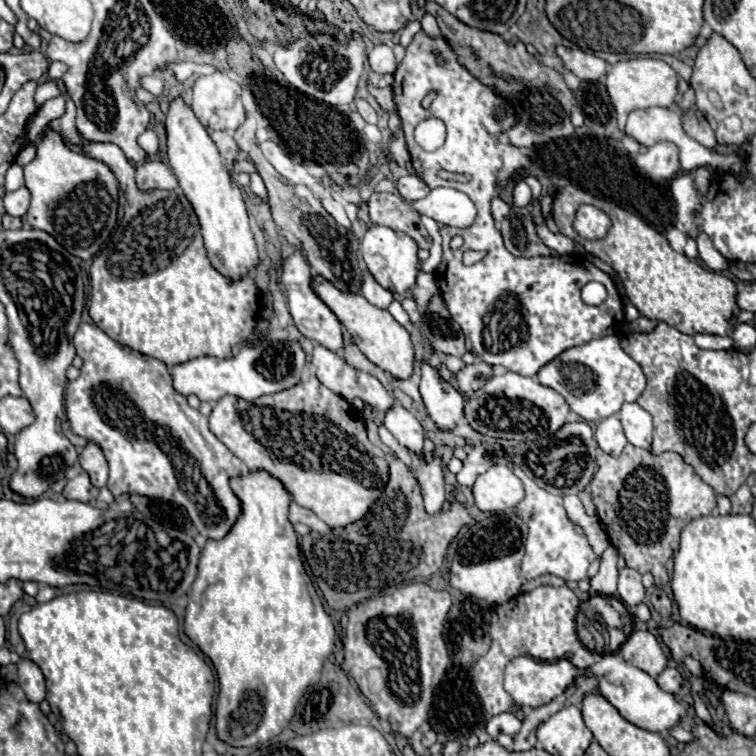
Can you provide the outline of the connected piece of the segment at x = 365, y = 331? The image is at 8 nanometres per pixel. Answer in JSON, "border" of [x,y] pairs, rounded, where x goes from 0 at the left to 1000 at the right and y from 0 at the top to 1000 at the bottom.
{"border":[[[415,364],[413,366],[413,382],[415,388],[437,406],[437,411],[447,419],[458,440],[463,443],[466,454],[474,456],[474,462],[503,488],[513,491],[519,499],[542,499],[545,496],[545,480],[548,480],[548,462],[542,454],[540,438],[511,411],[492,401],[487,401],[476,388],[466,385],[450,385],[437,374],[434,369]]]}

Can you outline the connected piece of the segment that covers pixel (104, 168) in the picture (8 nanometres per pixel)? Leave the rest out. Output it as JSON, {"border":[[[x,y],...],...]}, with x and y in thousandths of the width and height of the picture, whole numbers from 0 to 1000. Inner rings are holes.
{"border":[[[63,173],[50,192],[45,213],[32,221],[32,234],[42,255],[37,295],[66,308],[90,335],[111,345],[122,343],[153,298],[156,239],[148,224],[130,210],[95,200],[77,176]]]}

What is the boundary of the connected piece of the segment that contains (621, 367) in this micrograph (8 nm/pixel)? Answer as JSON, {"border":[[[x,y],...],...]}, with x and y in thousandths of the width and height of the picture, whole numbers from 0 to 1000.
{"border":[[[804,443],[743,464],[709,493],[709,501],[746,522],[754,541],[775,557],[794,557],[817,546],[823,533],[839,533],[854,512],[847,483],[823,464],[817,443]]]}

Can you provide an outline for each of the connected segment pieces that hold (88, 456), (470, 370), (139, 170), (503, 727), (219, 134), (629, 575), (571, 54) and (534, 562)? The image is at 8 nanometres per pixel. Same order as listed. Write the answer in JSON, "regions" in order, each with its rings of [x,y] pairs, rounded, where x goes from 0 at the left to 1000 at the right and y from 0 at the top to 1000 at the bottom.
{"regions":[[[[116,586],[103,607],[106,618],[116,626],[119,639],[124,644],[138,644],[143,636],[143,610],[138,607],[138,599],[132,597],[132,591],[127,591],[127,586]]],[[[630,478],[627,483],[616,483],[606,496],[606,515],[611,520],[624,520],[640,512],[640,507],[651,499],[651,483],[640,480],[640,478]]],[[[193,213],[180,221],[180,242],[185,250],[233,250],[235,237],[214,213]]],[[[661,943],[661,946],[651,948],[651,951],[643,956],[643,967],[646,967],[651,975],[656,975],[659,970],[669,970],[669,972],[680,975],[680,972],[688,967],[688,959],[690,959],[690,954],[688,954],[683,946],[677,946],[677,943]]],[[[278,173],[278,179],[280,179],[280,187],[286,189],[291,205],[294,205],[296,210],[302,210],[302,213],[312,213],[317,197],[315,197],[315,192],[312,192],[312,187],[307,184],[304,176],[302,176],[302,173]]],[[[823,753],[817,766],[817,790],[831,803],[839,806],[844,798],[852,795],[854,779],[849,774],[849,761],[841,753]]],[[[739,60],[734,65],[735,73],[743,78],[746,89],[765,99],[772,107],[788,107],[802,99],[804,83],[787,73],[786,67],[771,67],[766,62],[747,62]]],[[[693,626],[688,628],[696,657],[685,665],[685,681],[698,692],[698,716],[696,716],[696,734],[690,742],[690,763],[693,766],[709,766],[714,761],[738,761],[749,769],[767,769],[775,763],[775,755],[780,745],[788,739],[775,708],[765,708],[759,694],[751,689],[749,676],[743,671],[743,657],[735,657],[720,647],[714,647],[704,634],[698,634]]]]}

